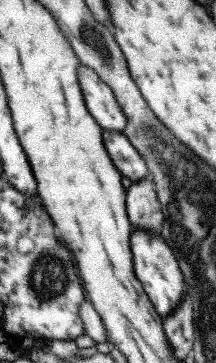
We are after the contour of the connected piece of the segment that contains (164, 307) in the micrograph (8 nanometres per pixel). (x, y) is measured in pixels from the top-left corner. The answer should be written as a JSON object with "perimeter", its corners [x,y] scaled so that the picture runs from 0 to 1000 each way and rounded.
{"perimeter":[[[611,628],[606,694],[630,769],[653,771],[653,780],[667,782],[685,824],[704,826],[718,854],[759,879],[852,810],[856,774],[829,747],[819,716],[782,678],[755,667],[741,645],[713,645],[653,628]]]}

